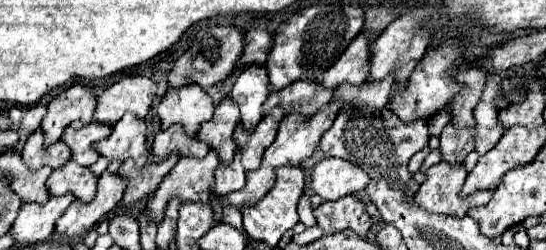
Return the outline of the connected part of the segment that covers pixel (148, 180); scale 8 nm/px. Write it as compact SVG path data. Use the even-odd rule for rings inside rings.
M164 159L164 163L150 163L146 167L132 167L132 163L122 163L118 175L128 181L128 187L120 205L140 205L142 199L158 189L176 161L178 159Z

